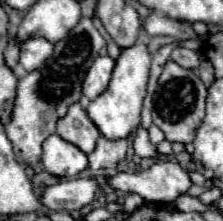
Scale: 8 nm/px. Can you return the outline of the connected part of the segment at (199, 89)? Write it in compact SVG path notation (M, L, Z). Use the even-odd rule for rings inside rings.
M168 61L164 65L164 71L158 79L158 89L154 93L154 109L152 109L152 119L154 123L164 131L166 139L170 143L192 143L192 137L196 137L196 129L204 121L204 101L206 101L206 85L202 79L174 61Z

